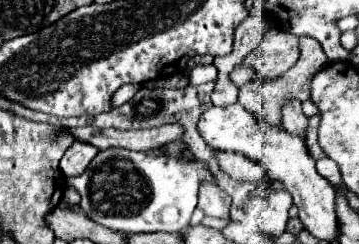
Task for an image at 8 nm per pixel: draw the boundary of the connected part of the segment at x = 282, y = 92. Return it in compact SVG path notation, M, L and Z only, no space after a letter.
M299 39L301 43L301 57L299 63L295 63L295 67L291 67L281 79L277 81L269 81L269 83L259 83L259 81L249 81L245 87L239 89L239 103L243 103L243 107L247 111L251 111L259 121L265 121L273 127L283 127L281 123L281 109L287 101L291 99L299 99L305 101L311 97L311 79L315 77L317 71L321 71L329 61L323 55L323 49L319 47L319 43L315 43L313 39Z

